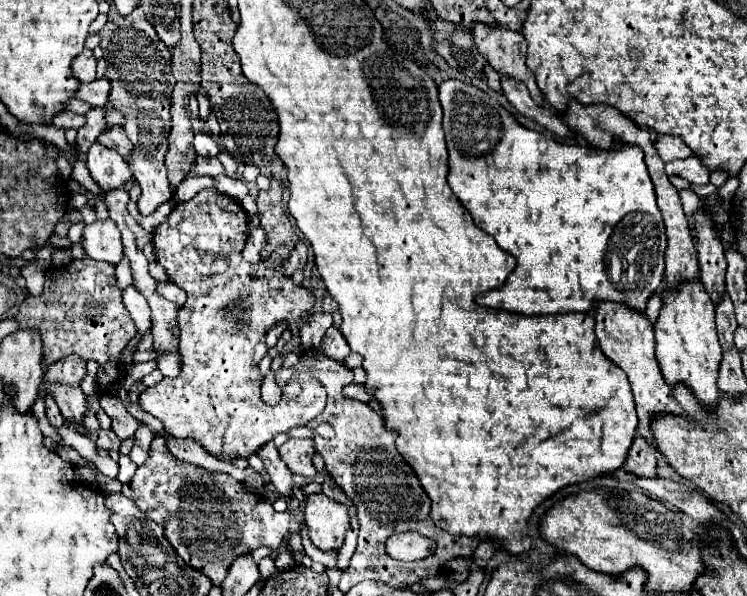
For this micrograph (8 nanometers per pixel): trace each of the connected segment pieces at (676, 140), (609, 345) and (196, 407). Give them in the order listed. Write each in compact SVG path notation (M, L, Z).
M658 135L658 139L654 141L654 147L656 147L656 151L664 163L674 161L674 159L686 159L692 155L688 145L680 137L672 137L672 135L670 137Z
M600 303L600 307L596 307L594 319L596 319L596 337L600 341L600 349L614 365L618 365L626 373L630 381L638 411L638 433L652 445L654 435L650 431L650 423L656 417L684 415L684 409L672 395L672 389L664 383L660 375L660 367L654 355L654 345L656 345L654 327L646 315L640 315L638 311L628 311L628 307L618 303Z
M202 189L200 193L196 193L190 201L186 203L176 203L174 205L174 211L168 215L168 219L156 227L154 231L154 249L156 249L156 261L160 265L164 265L166 273L170 275L170 281L176 283L178 287L182 287L188 295L186 303L180 307L180 313L178 313L178 325L180 325L180 347L178 347L178 353L182 357L182 371L176 379L162 379L158 385L154 387L148 387L142 395L140 395L140 407L154 415L156 419L160 419L164 423L164 429L172 435L172 437L192 437L194 441L198 441L208 453L216 455L218 459L222 461L232 461L236 457L244 457L248 459L252 453L256 453L260 447L264 447L266 443L270 443L274 439L276 433L288 433L292 427L302 427L306 423L310 423L312 419L316 419L324 407L326 407L326 391L324 387L312 379L312 375L308 373L298 373L290 378L287 385L283 389L282 400L276 406L269 406L260 399L260 383L262 383L262 373L258 371L258 363L262 361L262 357L266 355L266 343L264 343L264 335L270 327L274 327L278 321L286 321L286 323L292 323L292 321L300 321L304 319L304 315L308 315L308 311L314 307L314 295L310 289L304 289L304 287L298 287L290 281L290 277L284 277L282 275L282 267L280 267L280 259L286 255L284 249L276 251L274 257L262 261L262 263L256 263L256 265L250 265L242 259L242 249L244 249L244 243L246 243L246 237L248 237L248 217L246 213L242 211L242 207L232 201L230 197L226 195L220 195L216 189Z

